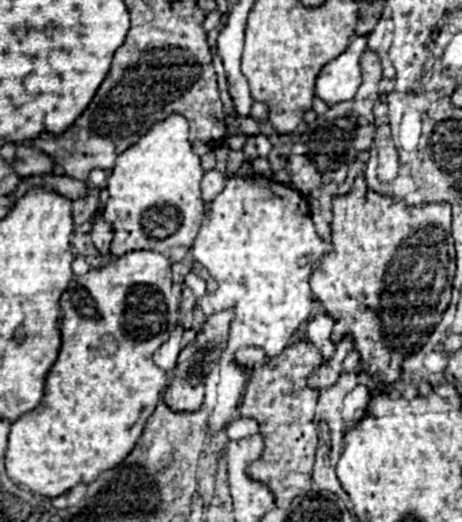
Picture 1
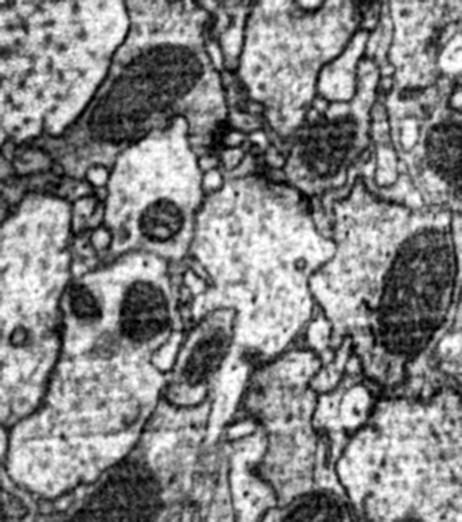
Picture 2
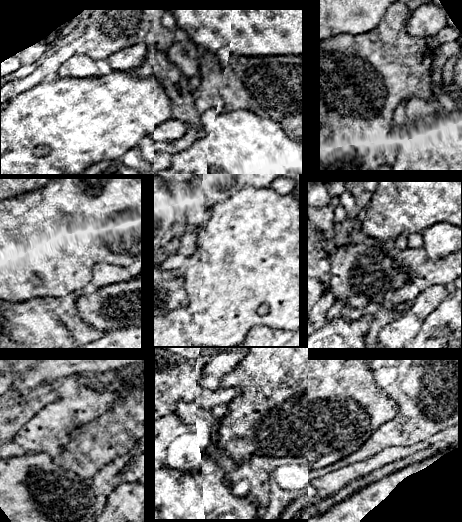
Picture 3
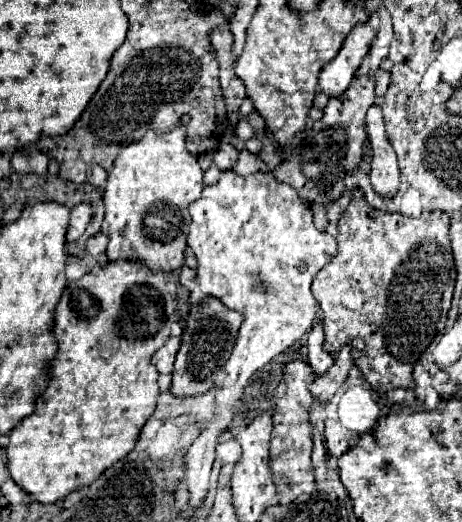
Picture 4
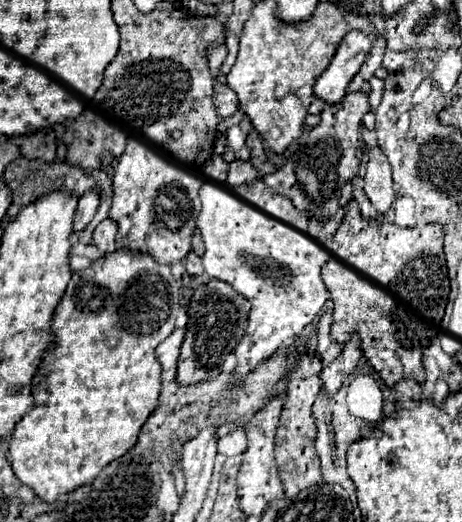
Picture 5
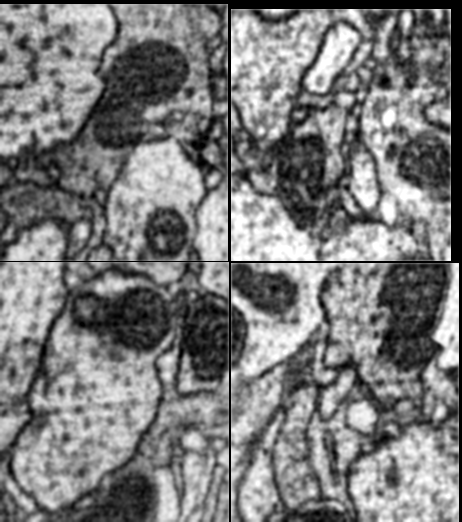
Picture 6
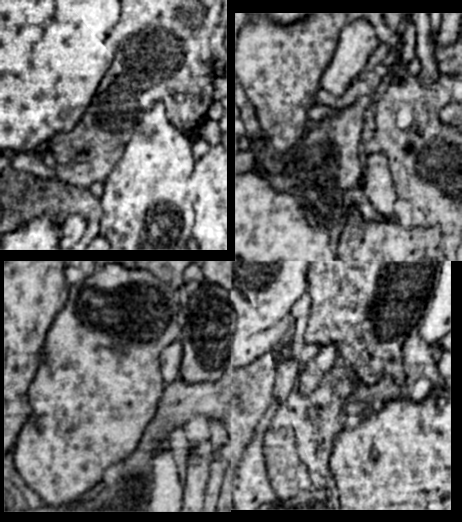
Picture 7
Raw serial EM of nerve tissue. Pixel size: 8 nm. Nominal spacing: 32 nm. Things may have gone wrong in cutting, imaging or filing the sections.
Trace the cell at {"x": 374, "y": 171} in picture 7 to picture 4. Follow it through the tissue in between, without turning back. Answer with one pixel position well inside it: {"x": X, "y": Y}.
{"x": 384, "y": 178}

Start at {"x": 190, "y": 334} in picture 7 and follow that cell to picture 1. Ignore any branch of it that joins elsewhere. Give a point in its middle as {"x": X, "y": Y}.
{"x": 191, "y": 372}

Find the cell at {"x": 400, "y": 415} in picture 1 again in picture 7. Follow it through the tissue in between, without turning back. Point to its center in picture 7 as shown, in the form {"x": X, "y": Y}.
{"x": 413, "y": 482}

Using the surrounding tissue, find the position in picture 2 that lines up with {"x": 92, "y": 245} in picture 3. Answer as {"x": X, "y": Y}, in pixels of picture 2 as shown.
{"x": 135, "y": 351}

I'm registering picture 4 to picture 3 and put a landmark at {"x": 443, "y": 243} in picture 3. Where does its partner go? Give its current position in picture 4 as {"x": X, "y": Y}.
{"x": 338, "y": 81}

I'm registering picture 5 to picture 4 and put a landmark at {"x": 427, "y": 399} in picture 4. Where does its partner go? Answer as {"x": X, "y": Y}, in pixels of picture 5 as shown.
{"x": 434, "y": 388}

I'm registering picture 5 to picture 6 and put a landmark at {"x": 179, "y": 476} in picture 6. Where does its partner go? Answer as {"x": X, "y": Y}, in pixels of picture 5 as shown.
{"x": 178, "y": 466}

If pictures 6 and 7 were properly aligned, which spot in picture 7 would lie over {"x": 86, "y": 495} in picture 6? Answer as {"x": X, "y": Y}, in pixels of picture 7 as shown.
{"x": 90, "y": 488}

